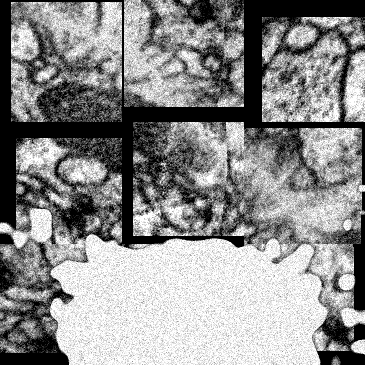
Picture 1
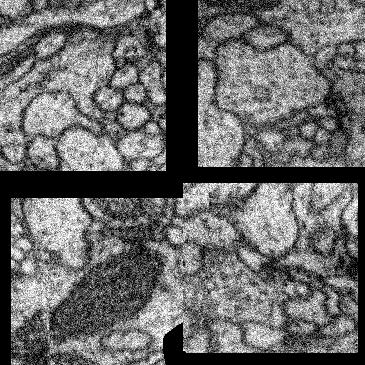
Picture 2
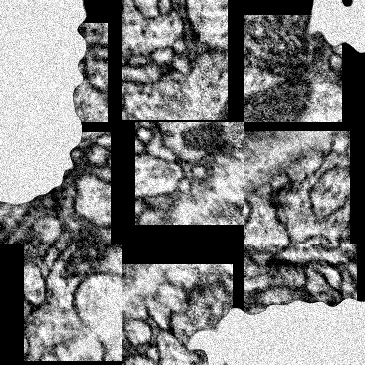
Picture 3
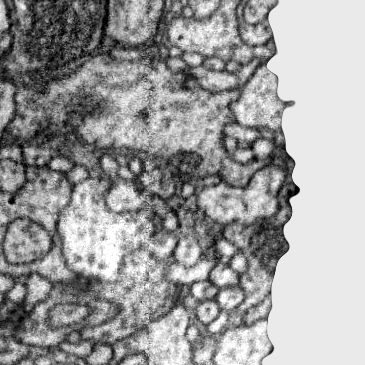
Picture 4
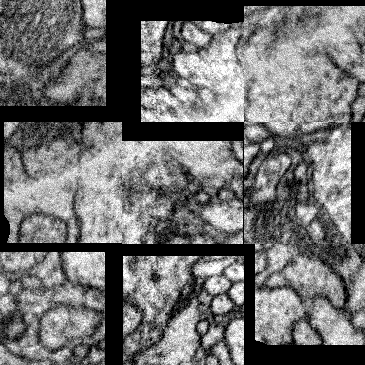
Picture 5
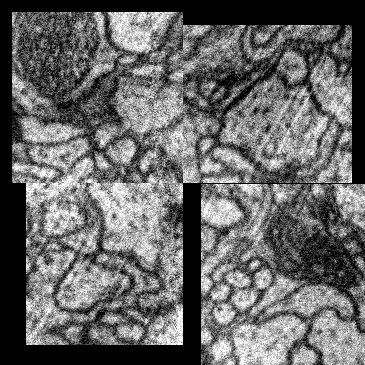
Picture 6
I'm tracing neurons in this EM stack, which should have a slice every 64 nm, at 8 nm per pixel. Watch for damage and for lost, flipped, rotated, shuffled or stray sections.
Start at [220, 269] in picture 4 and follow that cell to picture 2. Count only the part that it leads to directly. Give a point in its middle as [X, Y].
[124, 78]

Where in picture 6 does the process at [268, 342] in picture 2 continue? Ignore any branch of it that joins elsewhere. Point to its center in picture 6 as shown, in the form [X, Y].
[132, 332]

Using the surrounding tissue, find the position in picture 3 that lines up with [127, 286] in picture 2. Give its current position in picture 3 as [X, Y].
[287, 100]

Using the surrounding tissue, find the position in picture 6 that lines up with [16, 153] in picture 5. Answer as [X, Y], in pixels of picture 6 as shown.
[24, 151]

